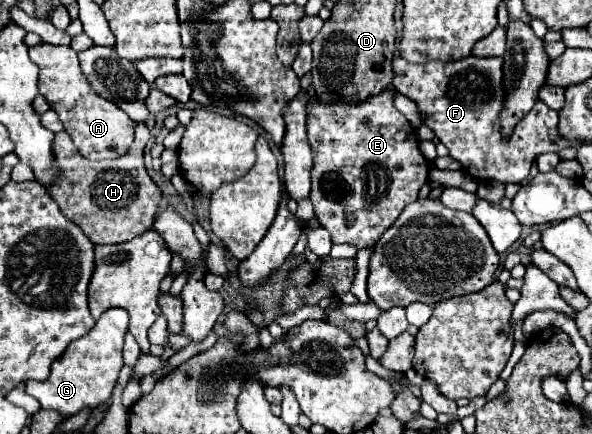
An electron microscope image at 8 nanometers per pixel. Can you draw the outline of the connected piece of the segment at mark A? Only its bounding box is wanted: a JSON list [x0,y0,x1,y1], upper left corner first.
[29,44,135,160]

